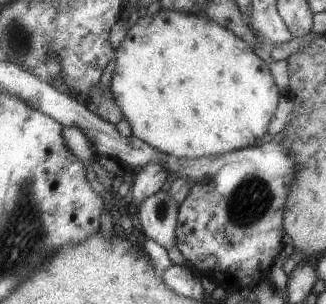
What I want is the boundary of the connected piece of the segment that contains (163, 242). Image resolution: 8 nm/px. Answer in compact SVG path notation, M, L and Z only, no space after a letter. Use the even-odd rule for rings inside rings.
M159 190L154 195L146 197L134 209L142 233L166 251L176 245L175 228L178 207L178 203L168 195L166 190Z

